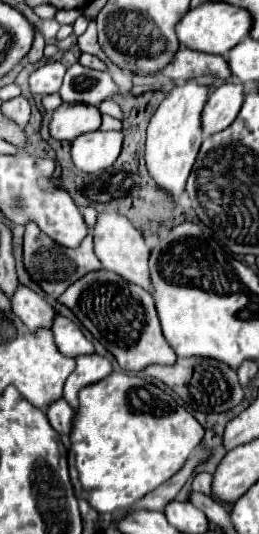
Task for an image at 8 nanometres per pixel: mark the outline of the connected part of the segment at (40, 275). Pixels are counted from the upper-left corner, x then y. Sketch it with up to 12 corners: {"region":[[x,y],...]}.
{"region":[[25,226],[25,268],[59,298],[101,262],[91,236],[67,250]]}

